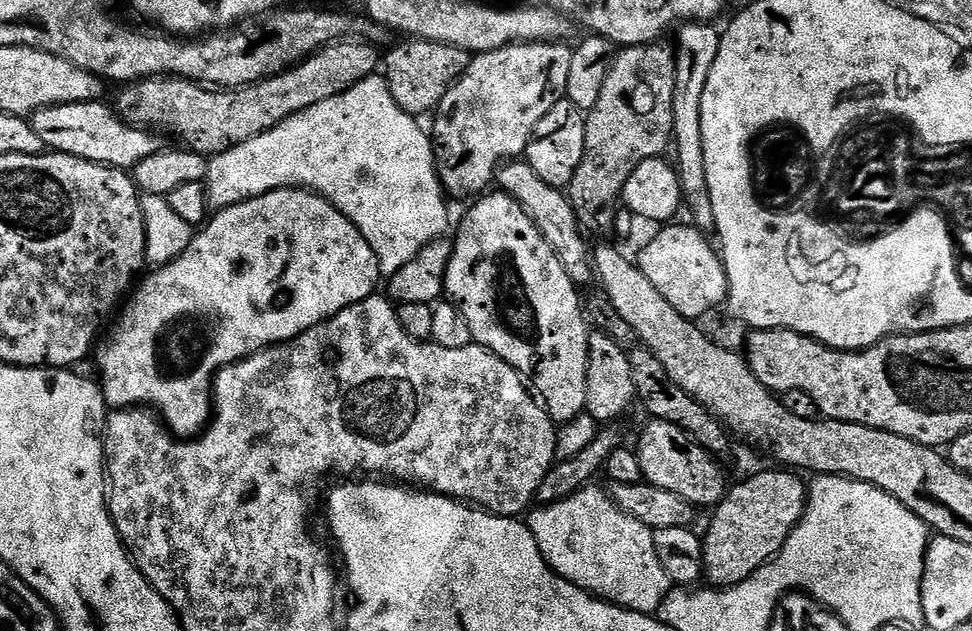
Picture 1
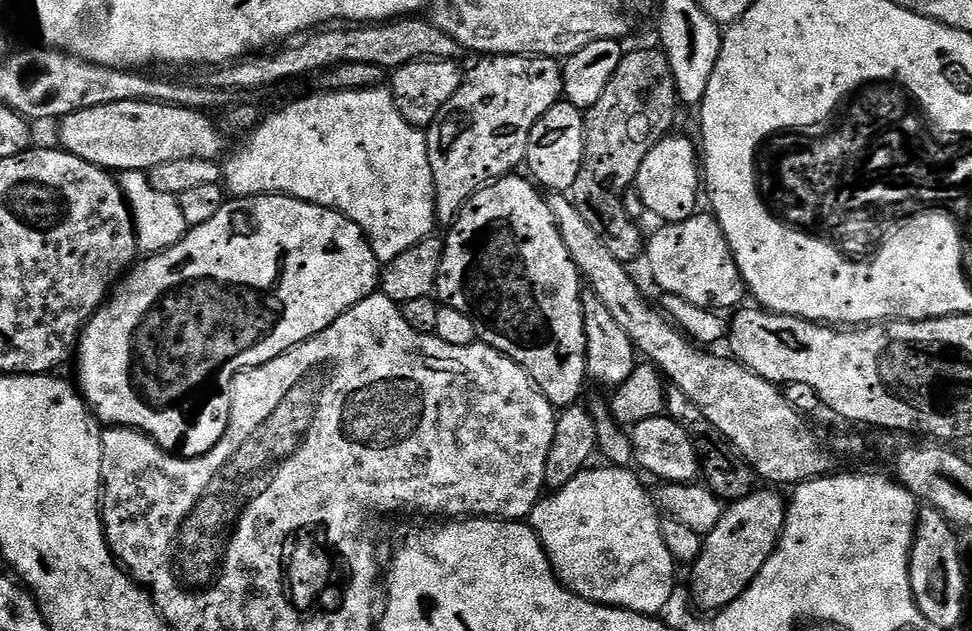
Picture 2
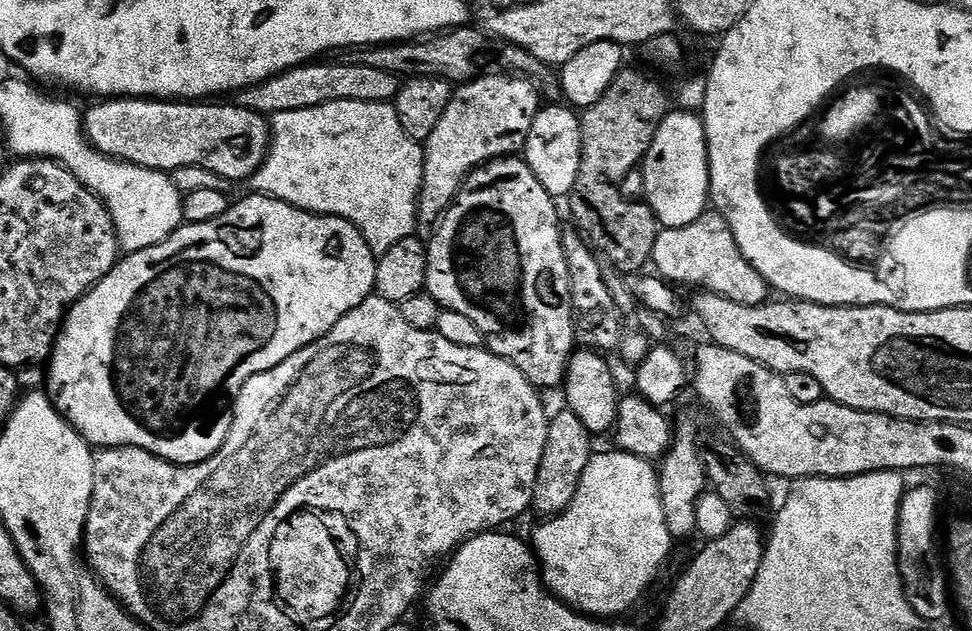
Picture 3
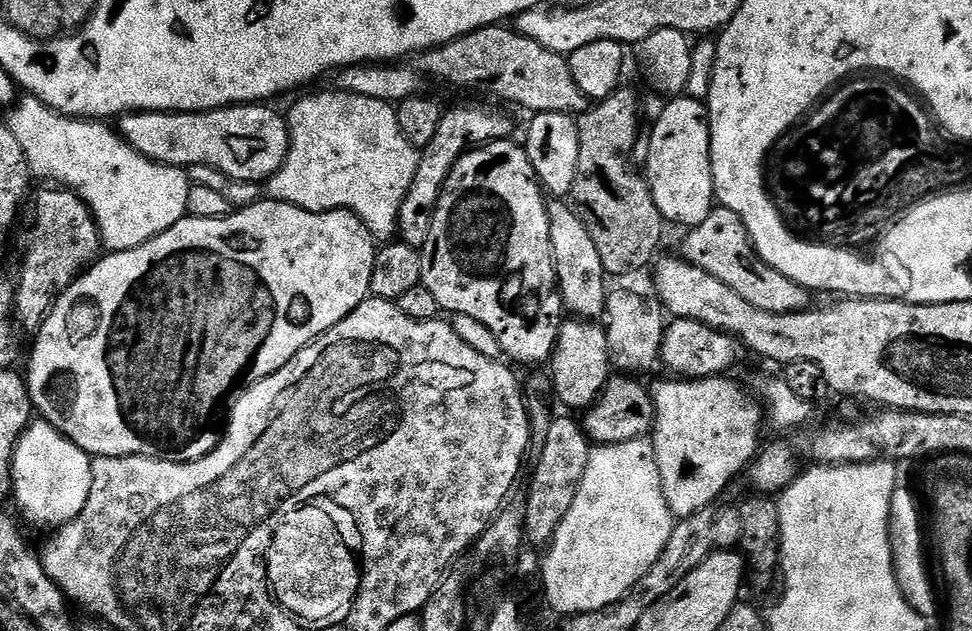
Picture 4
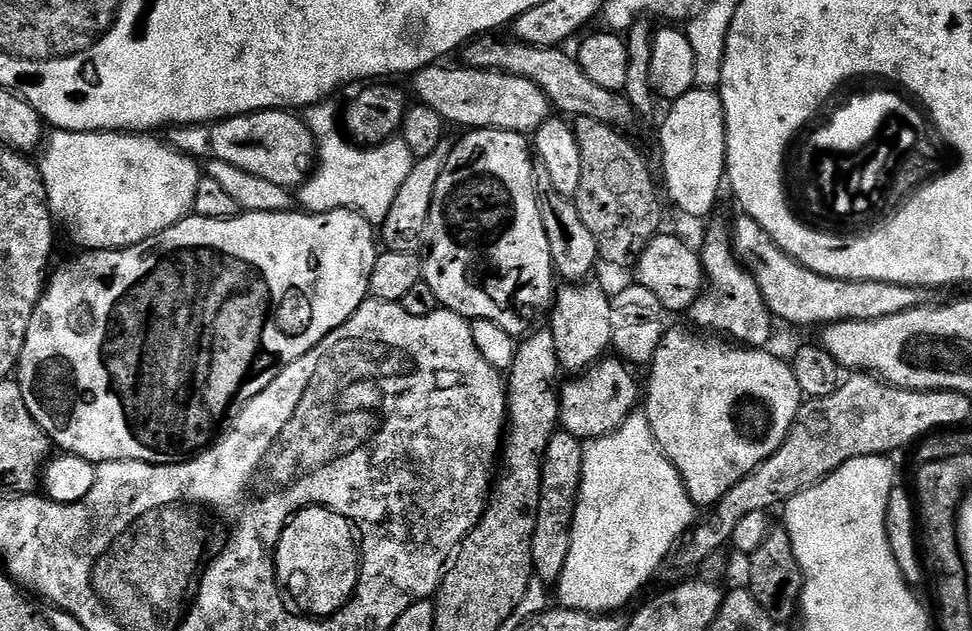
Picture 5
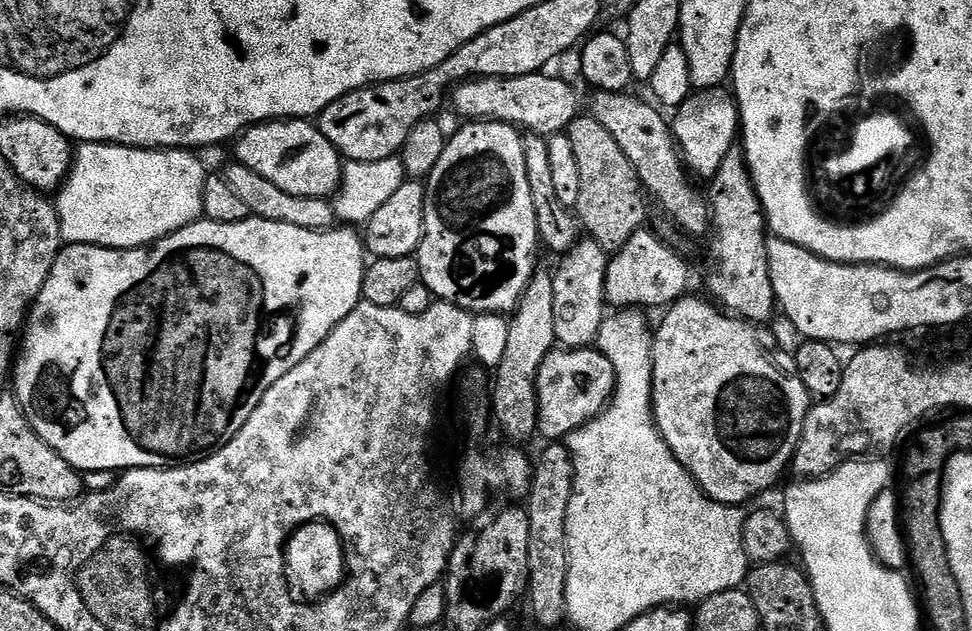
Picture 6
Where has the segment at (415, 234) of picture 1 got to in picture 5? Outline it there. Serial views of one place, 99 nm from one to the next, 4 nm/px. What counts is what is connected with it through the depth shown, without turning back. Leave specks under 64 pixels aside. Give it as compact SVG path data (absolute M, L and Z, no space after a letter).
M332 102L312 104L303 113L302 119L316 140L316 166L312 175L298 189L299 207L310 213L333 212L345 208L366 218L373 226L383 224L386 214L390 214L390 206L398 195L398 190L406 183L406 177L412 169L414 157L410 154L410 146L406 146L403 138L385 140L383 144L375 146L353 144L342 131L338 123L338 108Z

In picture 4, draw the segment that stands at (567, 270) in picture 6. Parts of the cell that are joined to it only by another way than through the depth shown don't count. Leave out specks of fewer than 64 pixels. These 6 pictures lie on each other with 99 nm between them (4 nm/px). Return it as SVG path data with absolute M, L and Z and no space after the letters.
M579 318L565 319L560 328L560 337L556 343L556 350L550 361L550 384L554 389L554 396L565 404L565 409L587 410L596 403L610 377L614 367L612 355L608 347L608 333L599 323Z

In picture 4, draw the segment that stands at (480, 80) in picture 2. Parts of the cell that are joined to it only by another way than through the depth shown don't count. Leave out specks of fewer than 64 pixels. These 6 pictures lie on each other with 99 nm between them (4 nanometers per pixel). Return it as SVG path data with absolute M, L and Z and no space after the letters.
M464 104L461 108L448 108L438 126L438 134L422 149L420 165L414 174L414 182L402 202L398 236L403 243L423 249L432 233L432 223L444 183L452 167L460 161L465 152L479 148L494 140L507 140L513 135L512 120L496 108L483 108L480 104Z

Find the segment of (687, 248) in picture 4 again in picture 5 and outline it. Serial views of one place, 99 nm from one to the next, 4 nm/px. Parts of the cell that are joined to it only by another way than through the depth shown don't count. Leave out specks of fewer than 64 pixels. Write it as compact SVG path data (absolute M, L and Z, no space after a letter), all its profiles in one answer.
M737 215L736 225L731 225L732 250L737 260L748 269L748 273L758 282L762 298L777 321L797 324L800 328L812 328L815 324L827 326L843 320L877 320L890 318L892 314L902 314L917 307L917 289L883 284L873 280L835 280L806 270L794 258L790 258L754 222L754 218Z

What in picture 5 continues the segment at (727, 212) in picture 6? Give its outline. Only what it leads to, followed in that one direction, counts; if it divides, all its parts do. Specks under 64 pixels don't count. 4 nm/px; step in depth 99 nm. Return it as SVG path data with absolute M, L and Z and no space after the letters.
M720 224L710 225L698 255L704 266L706 291L686 309L687 323L701 333L715 334L740 346L767 349L772 340L774 317L758 290L758 282L754 282L748 269L737 260L729 229Z

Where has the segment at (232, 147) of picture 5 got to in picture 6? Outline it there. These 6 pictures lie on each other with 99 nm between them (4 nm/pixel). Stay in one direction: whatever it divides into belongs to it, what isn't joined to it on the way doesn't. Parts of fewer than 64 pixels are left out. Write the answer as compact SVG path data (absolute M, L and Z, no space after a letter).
M311 119L270 120L254 124L236 137L234 147L235 163L250 166L254 174L262 174L262 178L274 182L274 186L286 190L286 194L331 198L340 189L345 161Z

